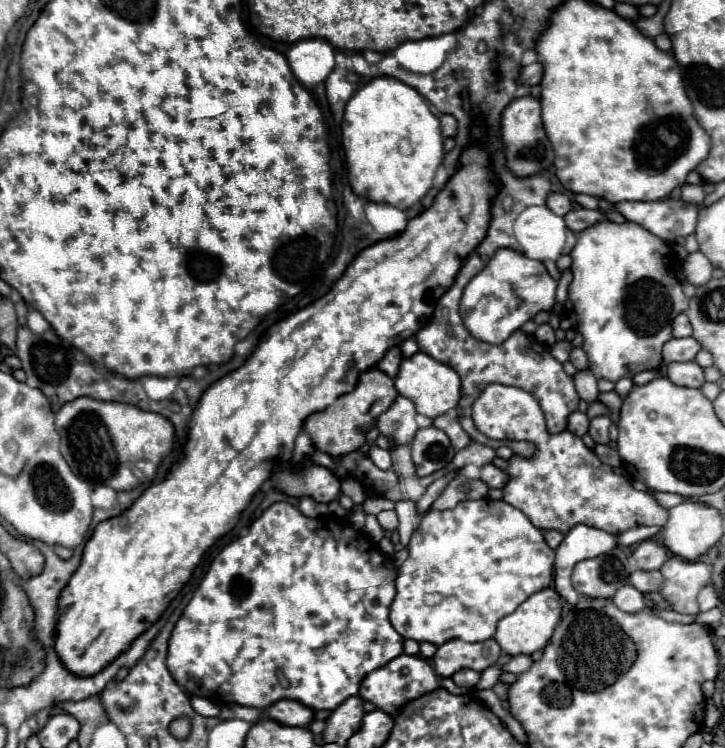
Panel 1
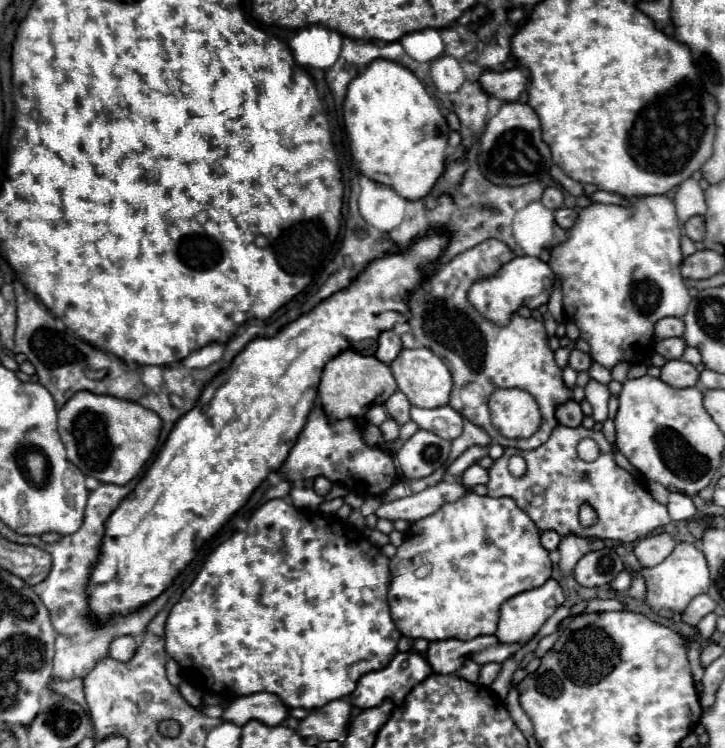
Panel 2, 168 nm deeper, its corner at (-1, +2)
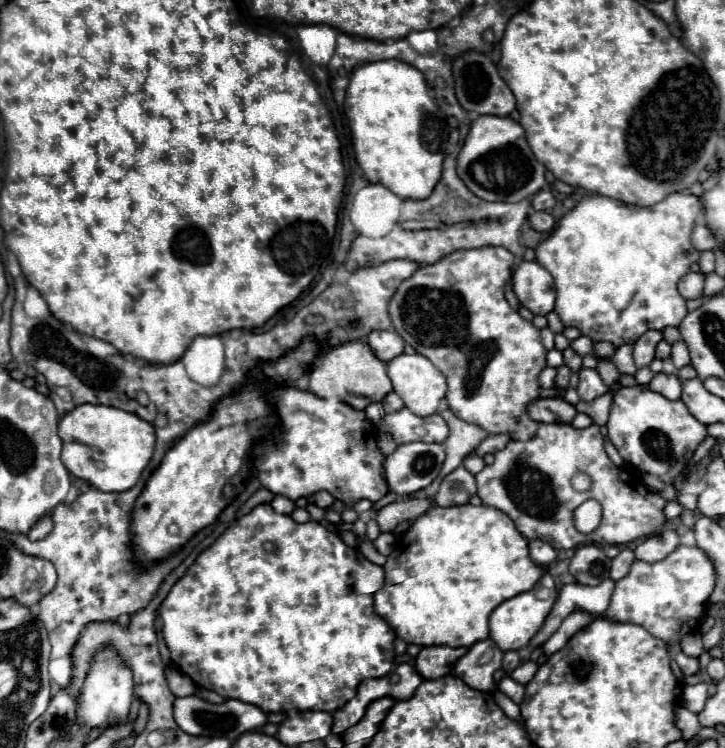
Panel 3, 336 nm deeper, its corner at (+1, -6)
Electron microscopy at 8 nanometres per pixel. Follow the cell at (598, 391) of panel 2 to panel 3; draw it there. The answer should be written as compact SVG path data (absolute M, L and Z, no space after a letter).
M581 368L579 370L579 386L577 386L577 394L583 402L595 400L599 396L603 396L609 388L603 384L603 380L599 378L597 370L591 368Z

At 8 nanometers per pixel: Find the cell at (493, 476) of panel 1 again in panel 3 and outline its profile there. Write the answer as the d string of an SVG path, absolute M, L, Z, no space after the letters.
M459 466L443 478L439 492L433 496L433 504L441 508L449 508L455 504L467 504L475 492L477 492L475 476Z

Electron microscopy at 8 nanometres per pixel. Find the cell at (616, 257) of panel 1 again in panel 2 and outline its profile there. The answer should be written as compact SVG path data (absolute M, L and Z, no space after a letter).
M647 196L647 198L641 198L639 202L635 202L631 208L619 208L619 206L613 206L613 204L591 204L589 208L579 210L579 220L575 222L575 228L569 230L569 238L563 244L551 248L549 266L553 268L553 272L557 274L557 278L561 280L561 286L563 286L563 310L565 310L565 316L579 326L581 338L591 346L591 358L597 364L601 364L607 370L611 370L619 362L637 364L637 362L645 360L653 352L655 324L661 318L675 316L677 312L687 312L687 304L691 302L691 296L689 296L689 290L685 288L683 278L679 274L679 266L681 266L681 260L683 260L681 248L679 248L679 240L681 240L681 228L677 224L673 200L669 200L667 196Z

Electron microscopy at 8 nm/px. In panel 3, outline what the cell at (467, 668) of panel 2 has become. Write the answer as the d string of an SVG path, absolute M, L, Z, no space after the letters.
M487 638L469 646L467 654L455 662L451 674L461 676L461 680L465 680L465 684L471 688L481 692L495 692L497 684L493 674L501 668L501 658L503 652L493 644L491 638Z

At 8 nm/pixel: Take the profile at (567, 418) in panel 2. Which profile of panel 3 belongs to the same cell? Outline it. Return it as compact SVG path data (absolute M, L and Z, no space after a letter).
M539 398L527 406L529 416L535 422L565 422L569 424L577 410L563 398Z

